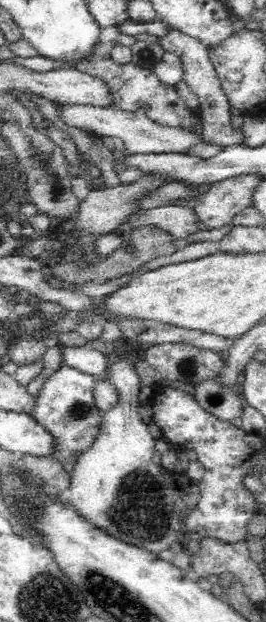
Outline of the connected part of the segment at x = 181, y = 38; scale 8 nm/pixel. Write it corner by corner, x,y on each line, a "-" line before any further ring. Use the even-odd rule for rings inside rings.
171,30
168,35
160,38
159,45
163,47
165,52
174,53
182,61
185,74
183,80
195,93
200,102
199,111
205,125
205,141
224,147
243,145
245,141
243,128
233,127
232,113
230,113
230,98
222,90
218,73
210,60
210,53
206,50
206,47
176,30

